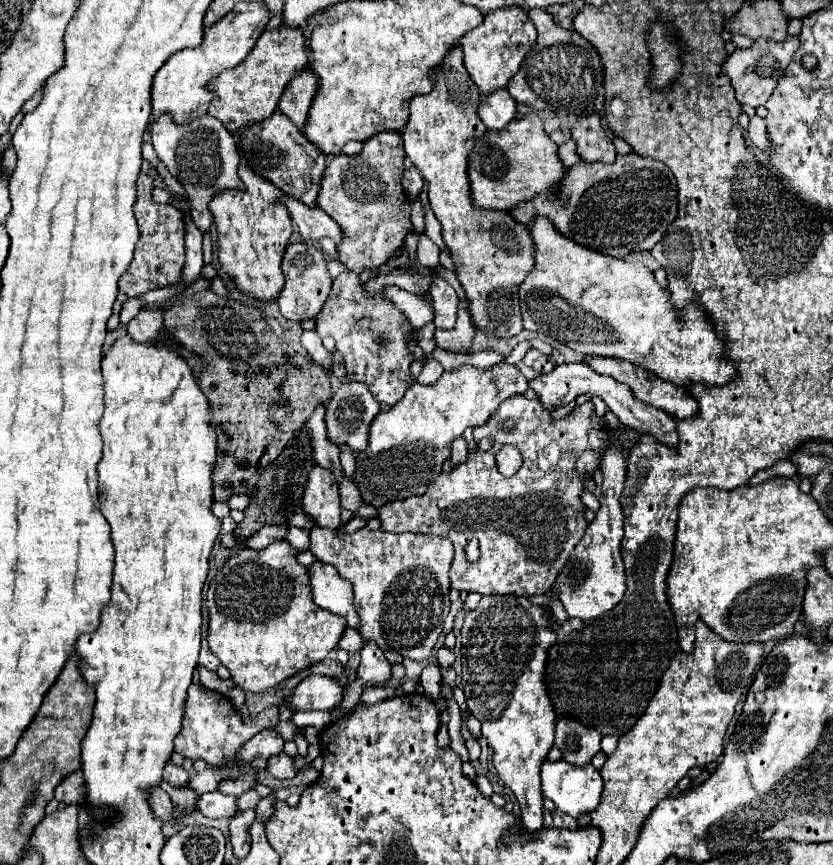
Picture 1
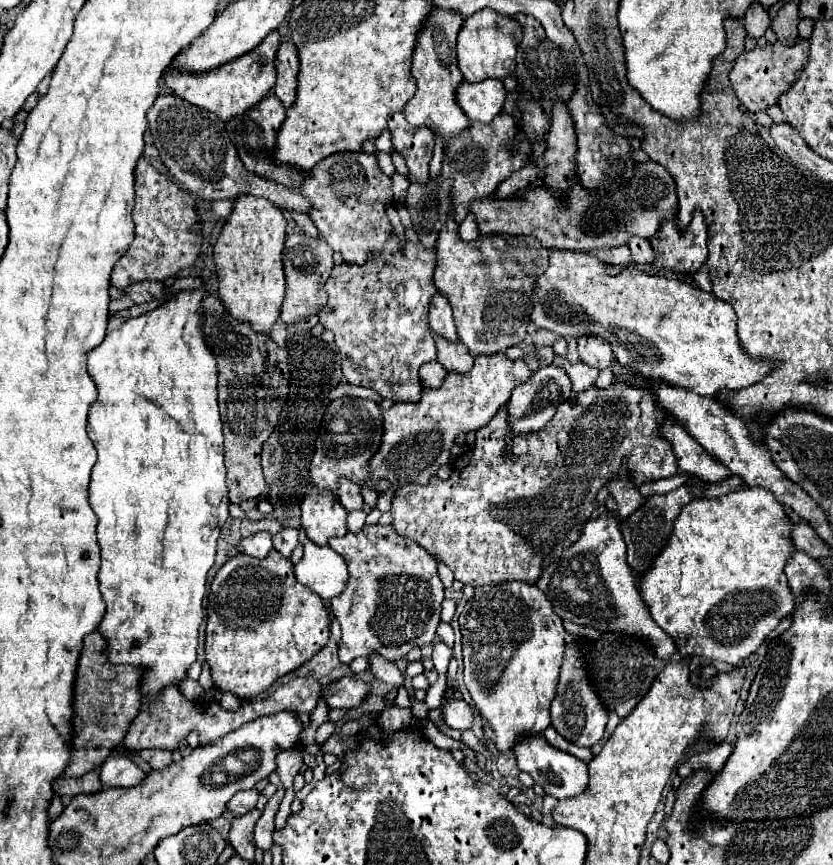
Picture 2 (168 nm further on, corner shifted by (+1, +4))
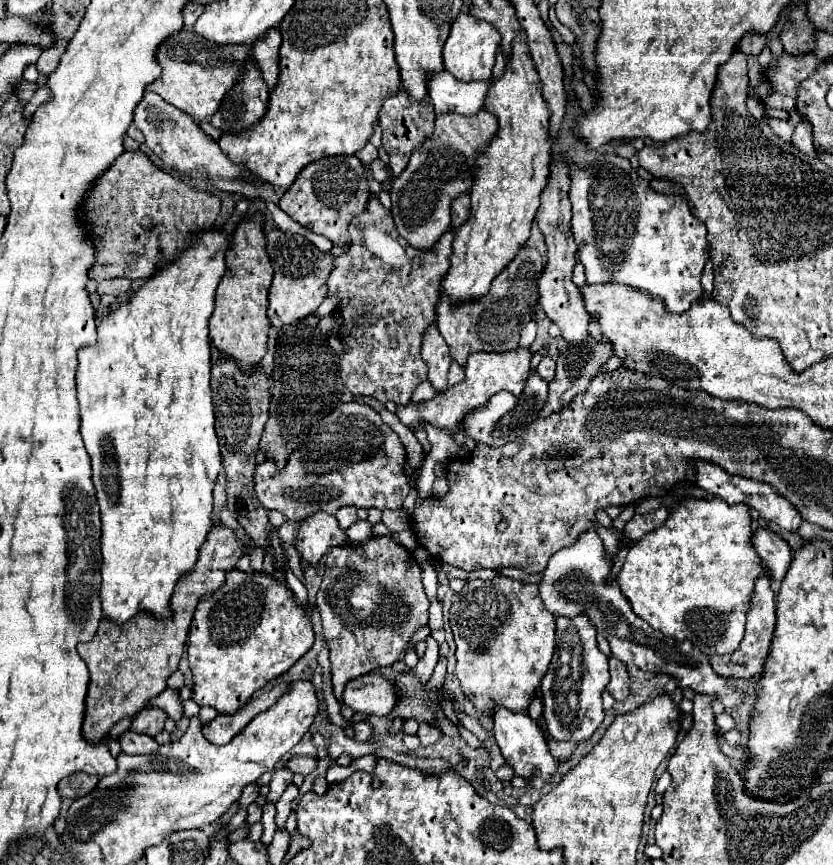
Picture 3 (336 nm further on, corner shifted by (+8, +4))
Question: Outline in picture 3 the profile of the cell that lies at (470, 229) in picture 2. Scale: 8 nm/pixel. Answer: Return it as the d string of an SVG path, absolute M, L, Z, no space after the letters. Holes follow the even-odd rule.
M370 196L364 214L352 218L350 238L348 252L334 260L334 268L328 278L328 296L338 300L338 312L342 316L340 338L346 346L340 360L342 382L354 396L372 396L384 404L392 400L398 406L406 406L410 404L414 388L424 382L428 374L428 368L420 358L420 346L426 328L436 320L438 288L450 266L448 256L452 252L454 232L448 230L434 250L416 250L396 232L390 210L386 210L378 198Z

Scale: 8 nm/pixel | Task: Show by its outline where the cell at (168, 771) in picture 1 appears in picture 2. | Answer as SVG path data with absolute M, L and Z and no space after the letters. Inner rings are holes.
M141 750L139 756L149 762L153 770L163 770L173 762L173 754L169 750Z

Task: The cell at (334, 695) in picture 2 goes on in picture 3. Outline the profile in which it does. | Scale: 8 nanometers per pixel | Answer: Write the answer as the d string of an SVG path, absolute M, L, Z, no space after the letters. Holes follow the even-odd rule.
M366 674L358 680L348 682L342 702L350 706L354 712L374 714L374 716L390 716L394 706L398 704L400 690L394 682L380 674Z

